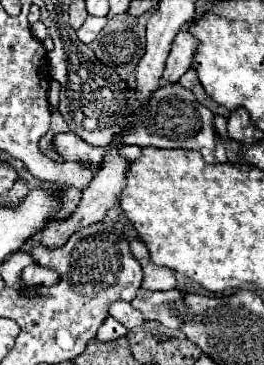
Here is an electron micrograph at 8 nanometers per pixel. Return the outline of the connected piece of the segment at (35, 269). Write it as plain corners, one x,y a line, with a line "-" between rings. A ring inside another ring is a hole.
33,263
33,265
29,265
29,267
23,269
23,273
21,273
21,285
19,287
21,289
25,289
25,287
39,287
39,285
49,287
55,281
57,281
57,273
53,273
51,269
45,269
45,267
37,265
37,263

